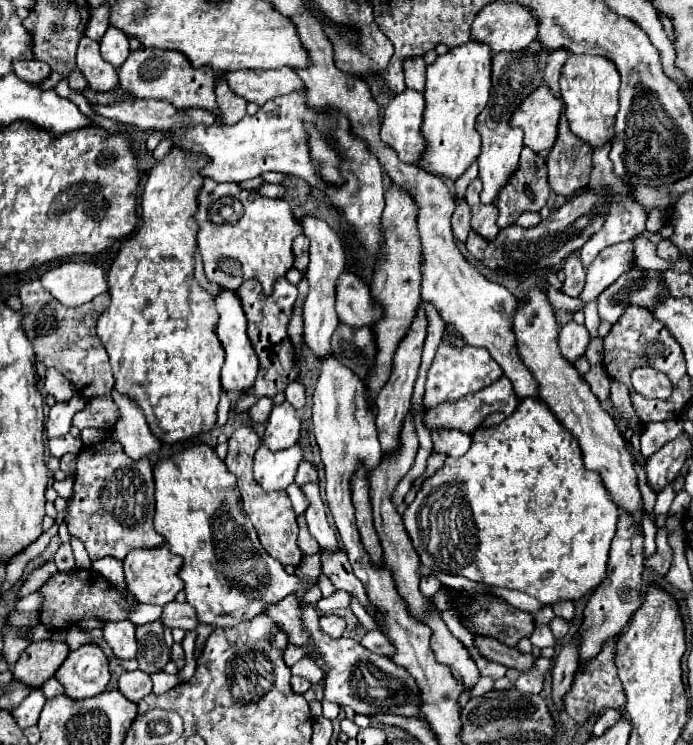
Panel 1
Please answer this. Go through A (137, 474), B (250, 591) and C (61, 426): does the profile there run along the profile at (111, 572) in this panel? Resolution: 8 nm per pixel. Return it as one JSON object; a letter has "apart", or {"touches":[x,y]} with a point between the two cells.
{"A":{"touches":[107,556]},"B":"apart","C":"apart"}

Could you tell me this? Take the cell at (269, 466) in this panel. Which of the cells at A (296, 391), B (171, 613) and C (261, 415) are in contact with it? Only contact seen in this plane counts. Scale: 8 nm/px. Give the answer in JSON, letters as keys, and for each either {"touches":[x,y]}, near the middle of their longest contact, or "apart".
{"A":"apart","B":"apart","C":"apart"}

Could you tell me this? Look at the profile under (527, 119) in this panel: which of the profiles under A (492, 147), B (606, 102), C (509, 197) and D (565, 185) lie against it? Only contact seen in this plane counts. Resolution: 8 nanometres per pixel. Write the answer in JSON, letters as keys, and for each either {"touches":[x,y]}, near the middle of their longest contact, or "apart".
{"A":{"touches":[515,112]},"B":{"touches":[563,103]},"C":{"touches":[531,149]},"D":{"touches":[557,132]}}

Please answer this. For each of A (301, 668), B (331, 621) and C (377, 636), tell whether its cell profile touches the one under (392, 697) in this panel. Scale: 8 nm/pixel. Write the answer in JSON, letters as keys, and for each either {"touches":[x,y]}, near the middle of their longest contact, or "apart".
{"A":{"touches":[311,658]},"B":{"touches":[324,631]},"C":{"touches":[372,651]}}

